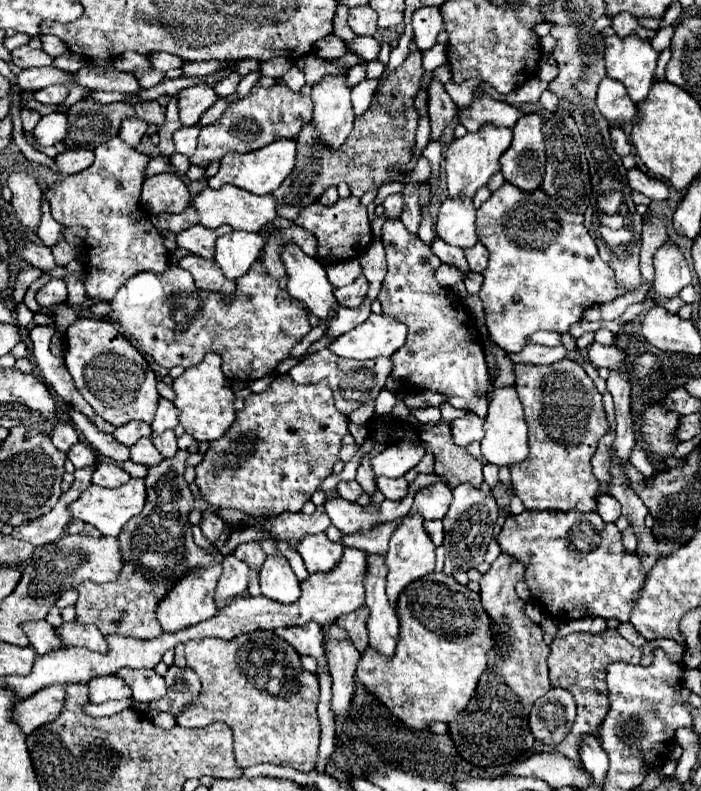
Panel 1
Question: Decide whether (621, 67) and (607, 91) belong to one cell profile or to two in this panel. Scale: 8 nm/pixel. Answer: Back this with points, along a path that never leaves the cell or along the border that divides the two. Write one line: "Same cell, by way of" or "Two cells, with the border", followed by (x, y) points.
Two cells, with the border (606, 77), (612, 78), (612, 80), (617, 80), (618, 82), (624, 84), (628, 96), (630, 96), (630, 98), (637, 105)

